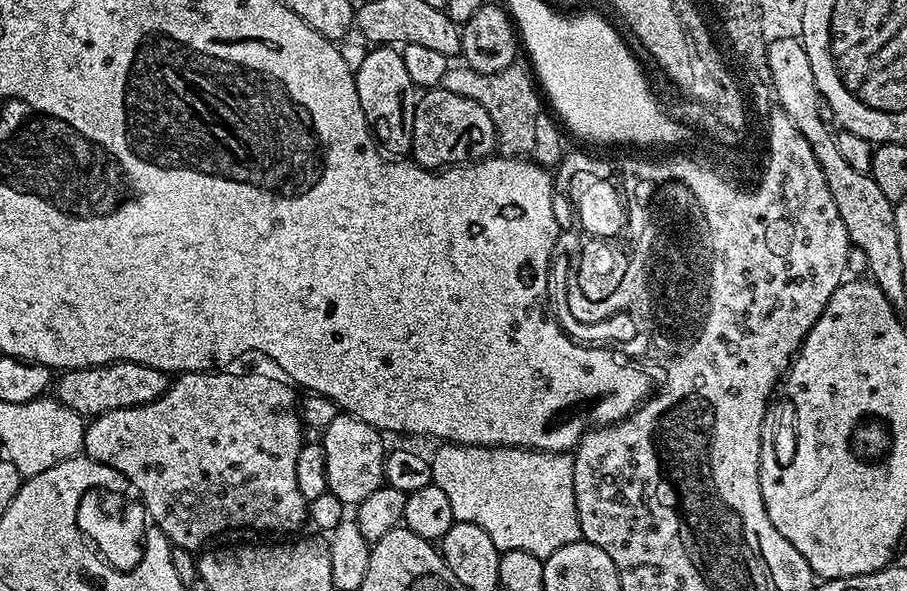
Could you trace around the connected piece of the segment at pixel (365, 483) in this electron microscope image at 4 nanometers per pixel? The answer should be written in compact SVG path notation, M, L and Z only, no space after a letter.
M347 414L336 416L322 431L328 491L334 493L346 506L360 504L385 483L386 447L383 439L385 437L380 429Z

